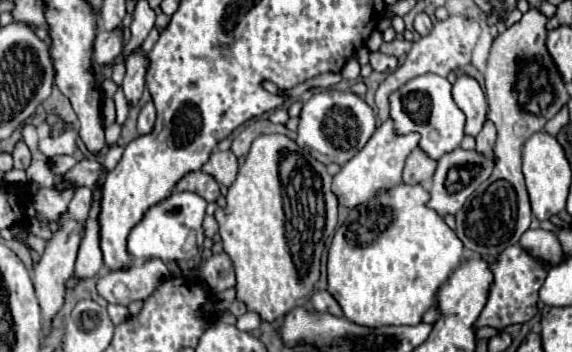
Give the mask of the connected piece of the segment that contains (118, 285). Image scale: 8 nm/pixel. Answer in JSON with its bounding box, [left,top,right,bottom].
[97,258,169,306]

